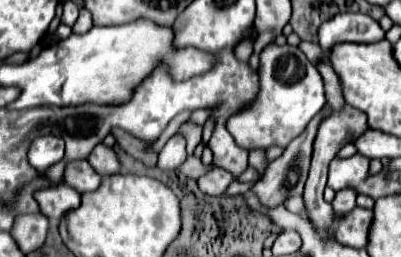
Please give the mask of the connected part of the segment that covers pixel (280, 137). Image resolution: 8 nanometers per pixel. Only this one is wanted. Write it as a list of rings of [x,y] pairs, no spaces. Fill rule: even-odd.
[[[275,43],[267,45],[261,51],[259,75],[261,75],[261,95],[257,95],[257,103],[253,103],[253,107],[245,107],[241,115],[233,115],[233,119],[229,119],[229,133],[245,149],[271,147],[271,145],[287,147],[297,135],[305,131],[309,121],[327,103],[323,79],[315,69],[315,65],[299,51],[299,47],[293,45],[279,47]]]

